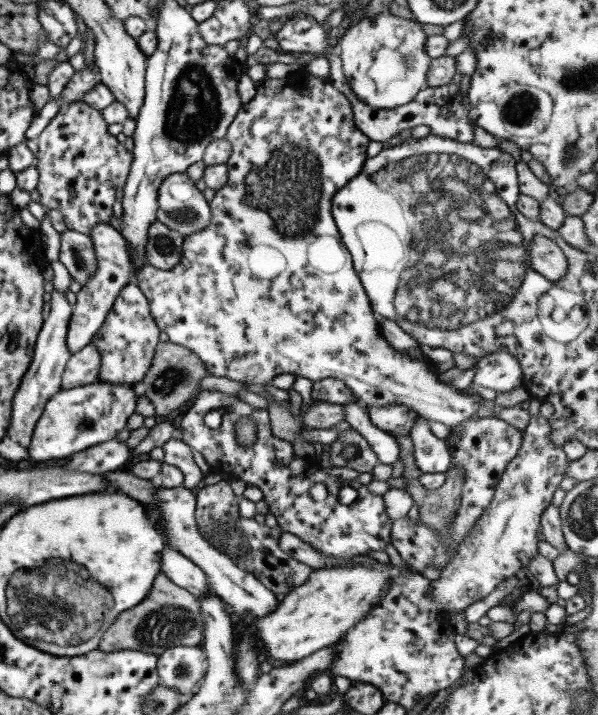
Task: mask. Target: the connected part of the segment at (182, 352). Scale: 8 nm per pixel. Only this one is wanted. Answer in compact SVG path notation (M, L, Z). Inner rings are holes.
M167 341L155 347L151 364L147 368L143 380L138 383L138 387L143 396L146 396L153 404L154 414L158 419L167 417L167 414L179 410L185 402L195 398L203 390L199 386L199 380L205 376L209 376L205 364L203 361L199 361L199 357L191 349Z

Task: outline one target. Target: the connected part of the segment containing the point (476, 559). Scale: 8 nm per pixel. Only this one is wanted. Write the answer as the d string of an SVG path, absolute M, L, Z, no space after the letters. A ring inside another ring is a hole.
M538 414L529 419L521 446L515 458L507 462L491 502L467 530L439 578L429 580L429 597L442 609L465 610L471 603L486 597L504 579L514 576L519 568L527 566L537 553L541 513L551 503L570 462L561 447L551 443L549 432L549 423L543 416Z

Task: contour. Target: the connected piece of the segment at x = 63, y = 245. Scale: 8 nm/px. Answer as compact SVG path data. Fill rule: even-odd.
M66 229L59 236L58 261L67 269L71 280L82 287L96 272L96 254L91 238L85 234Z

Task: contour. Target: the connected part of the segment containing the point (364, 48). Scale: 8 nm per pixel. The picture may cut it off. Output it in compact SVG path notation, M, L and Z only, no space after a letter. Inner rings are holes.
M389 12L377 13L370 17L364 16L340 35L337 46L342 64L341 70L357 99L373 108L384 109L392 109L411 102L413 96L426 87L425 76L427 76L430 58L423 49L425 38L427 35L421 29L419 21L403 19Z

